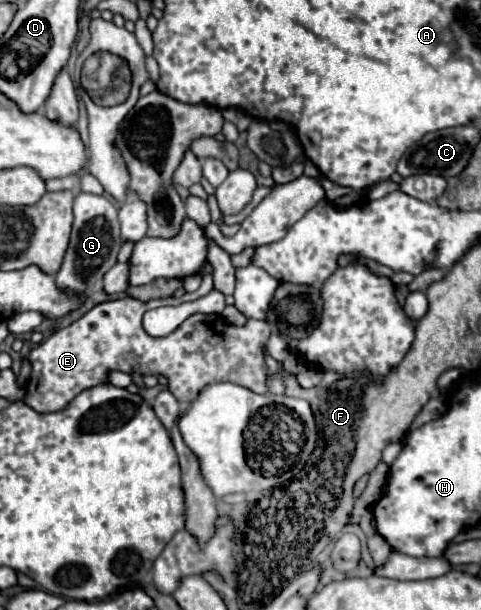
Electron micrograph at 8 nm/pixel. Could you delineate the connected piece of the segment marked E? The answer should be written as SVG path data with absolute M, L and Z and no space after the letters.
M205 273L203 275L205 281L201 283L201 289L195 293L185 293L181 299L169 297L169 299L153 299L153 301L139 301L133 297L123 297L123 299L113 299L113 301L103 301L99 305L95 305L91 311L87 311L83 317L79 317L77 321L73 321L71 325L55 331L45 343L41 343L39 347L31 349L29 353L29 363L33 367L31 371L31 379L25 387L25 403L29 407L33 407L39 413L55 413L55 411L63 411L65 407L69 407L69 403L85 389L109 383L109 373L111 371L127 371L127 373L137 373L141 377L145 375L163 375L169 379L169 391L177 397L179 403L191 403L199 389L203 389L203 385L215 383L215 381L229 381L241 387L251 389L253 393L267 393L267 365L265 365L265 351L267 351L267 341L269 341L269 323L267 321L257 321L257 319L247 319L245 325L231 325L225 321L225 331L215 331L209 323L205 315L193 315L191 319L187 319L177 331L173 331L167 337L151 337L143 331L141 327L141 317L145 311L155 309L155 307L163 307L163 305L181 305L183 301L193 301L205 293L209 293L213 289L213 275Z

